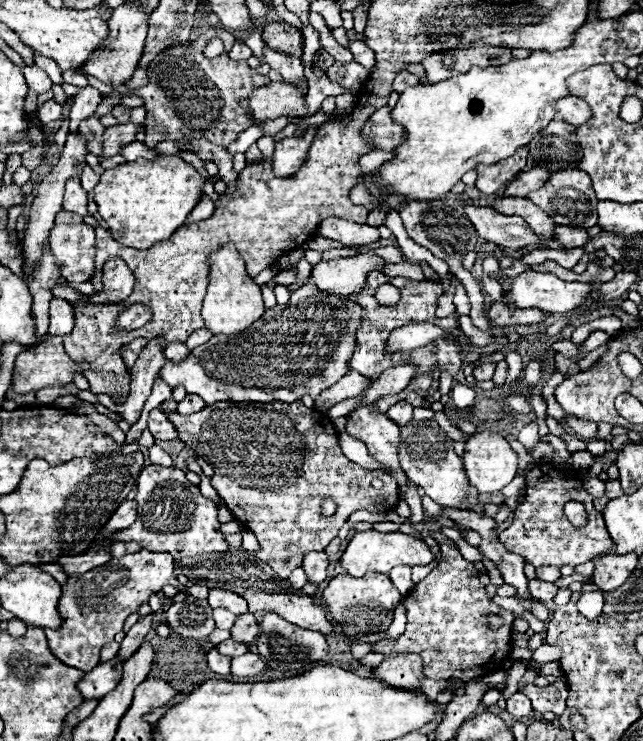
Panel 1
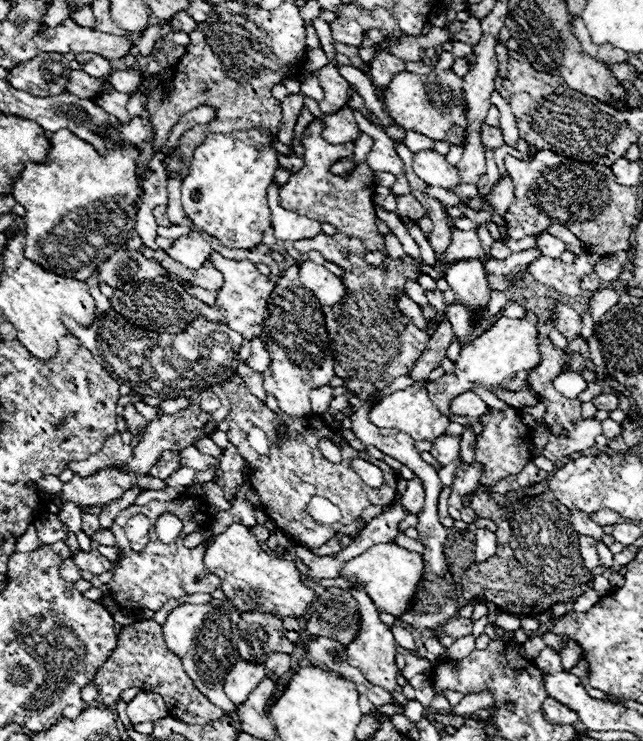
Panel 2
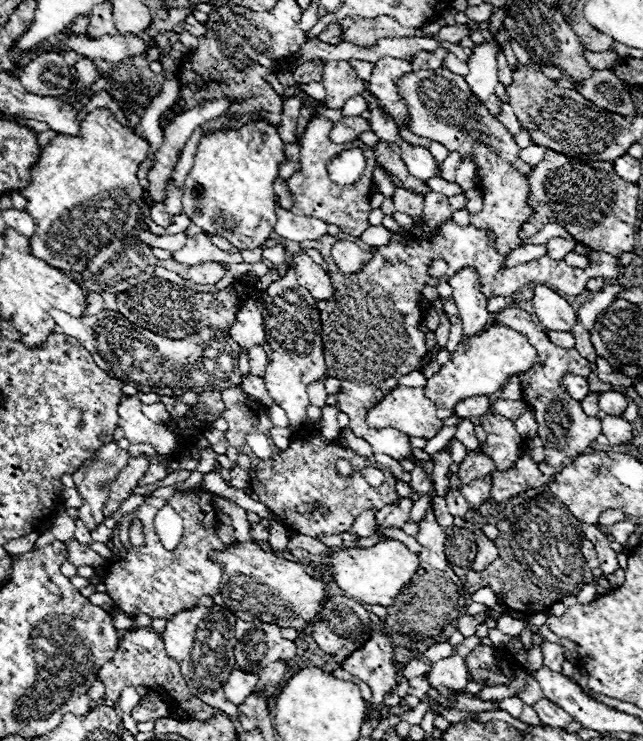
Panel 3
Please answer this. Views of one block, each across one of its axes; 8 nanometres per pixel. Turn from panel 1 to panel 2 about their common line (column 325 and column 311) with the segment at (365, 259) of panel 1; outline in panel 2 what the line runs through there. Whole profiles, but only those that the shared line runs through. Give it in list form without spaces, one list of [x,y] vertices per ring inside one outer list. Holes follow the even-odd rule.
[[[312,260],[300,264],[300,280],[306,288],[310,288],[310,292],[320,300],[322,306],[340,304],[346,294],[342,278]]]

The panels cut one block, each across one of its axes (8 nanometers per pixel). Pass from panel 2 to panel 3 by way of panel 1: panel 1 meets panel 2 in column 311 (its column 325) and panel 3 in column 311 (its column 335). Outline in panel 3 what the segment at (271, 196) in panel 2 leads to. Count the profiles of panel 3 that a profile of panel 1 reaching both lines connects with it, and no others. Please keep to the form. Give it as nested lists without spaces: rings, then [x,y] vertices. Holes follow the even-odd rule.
[[[276,206],[276,216],[278,216],[278,222],[276,222],[274,232],[278,236],[282,236],[284,240],[292,240],[292,242],[318,240],[328,230],[326,222],[322,222],[318,218],[310,218],[310,216],[292,214],[280,206]]]

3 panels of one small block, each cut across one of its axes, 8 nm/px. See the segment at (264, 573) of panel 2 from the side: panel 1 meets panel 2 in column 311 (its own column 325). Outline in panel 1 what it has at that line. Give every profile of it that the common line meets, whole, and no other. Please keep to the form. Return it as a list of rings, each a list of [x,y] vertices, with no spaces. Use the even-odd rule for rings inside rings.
[[[368,572],[362,578],[338,574],[328,582],[326,590],[322,592],[322,602],[328,604],[328,612],[332,614],[334,622],[350,638],[386,630],[392,624],[392,616],[394,616],[394,610],[400,600],[402,600],[402,594],[394,588],[390,578],[386,574],[378,574],[378,572]]]

